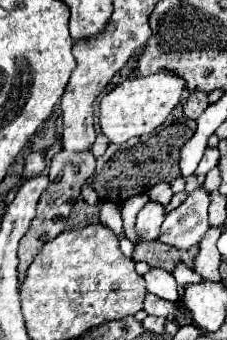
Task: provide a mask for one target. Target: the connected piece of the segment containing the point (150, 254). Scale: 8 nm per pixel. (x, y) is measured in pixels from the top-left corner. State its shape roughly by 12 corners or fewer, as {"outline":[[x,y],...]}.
{"outline":[[161,240],[139,242],[133,260],[169,272],[179,262],[193,266],[199,250],[177,250]]}

